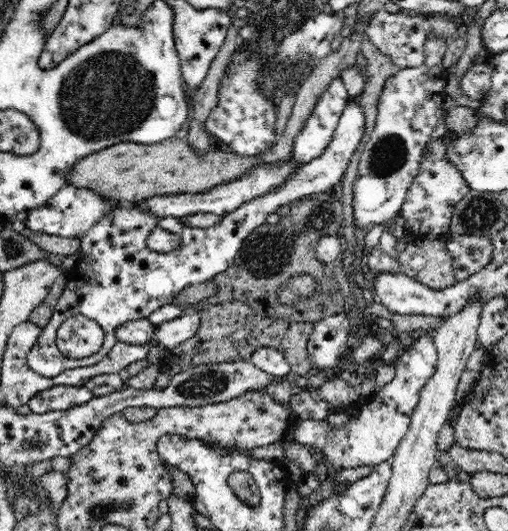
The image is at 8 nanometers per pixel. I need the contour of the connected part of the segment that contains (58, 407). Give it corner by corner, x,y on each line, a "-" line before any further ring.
59,386
39,392
28,401
32,413
70,410
72,407
86,404
94,398
91,386

